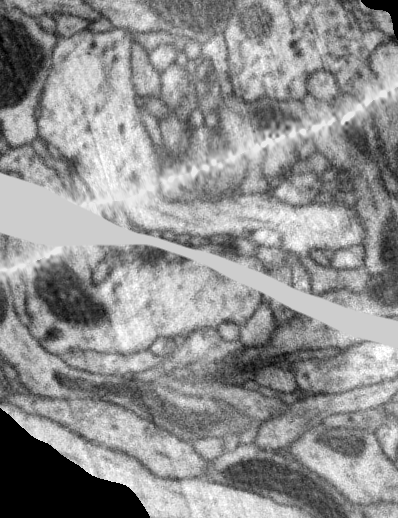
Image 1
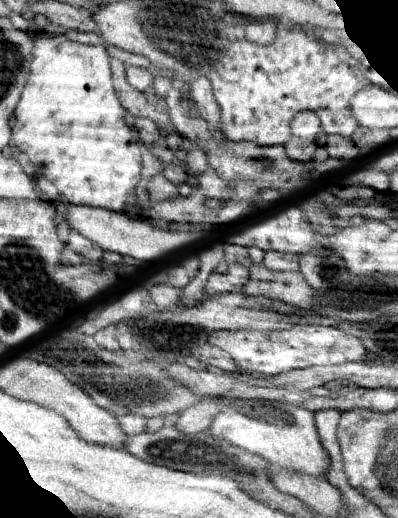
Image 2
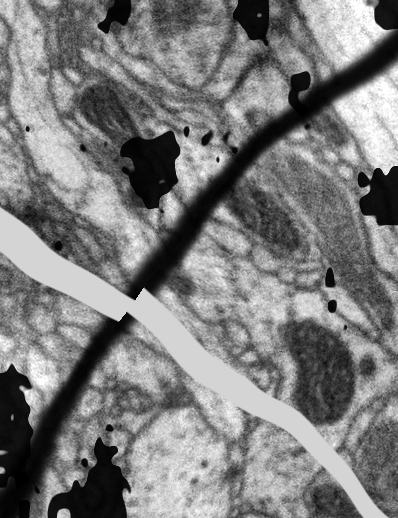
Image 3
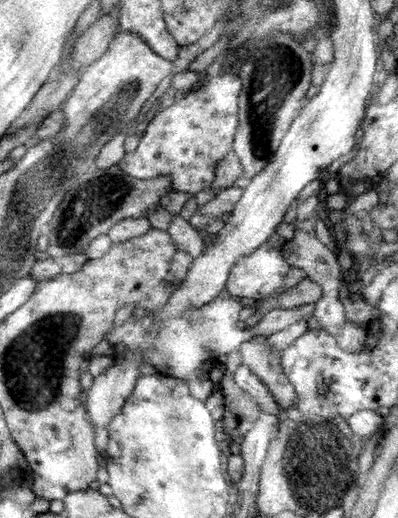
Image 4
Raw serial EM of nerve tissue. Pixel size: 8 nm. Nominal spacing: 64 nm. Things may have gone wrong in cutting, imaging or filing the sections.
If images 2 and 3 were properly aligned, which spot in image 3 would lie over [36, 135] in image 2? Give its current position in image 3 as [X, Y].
[210, 506]

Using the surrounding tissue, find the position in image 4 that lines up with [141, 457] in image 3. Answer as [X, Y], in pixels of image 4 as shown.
[196, 422]

